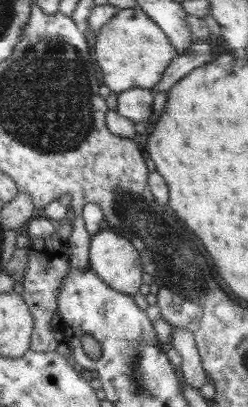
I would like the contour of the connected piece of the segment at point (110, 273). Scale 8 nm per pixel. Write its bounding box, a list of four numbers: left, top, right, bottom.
[89,227,144,296]

